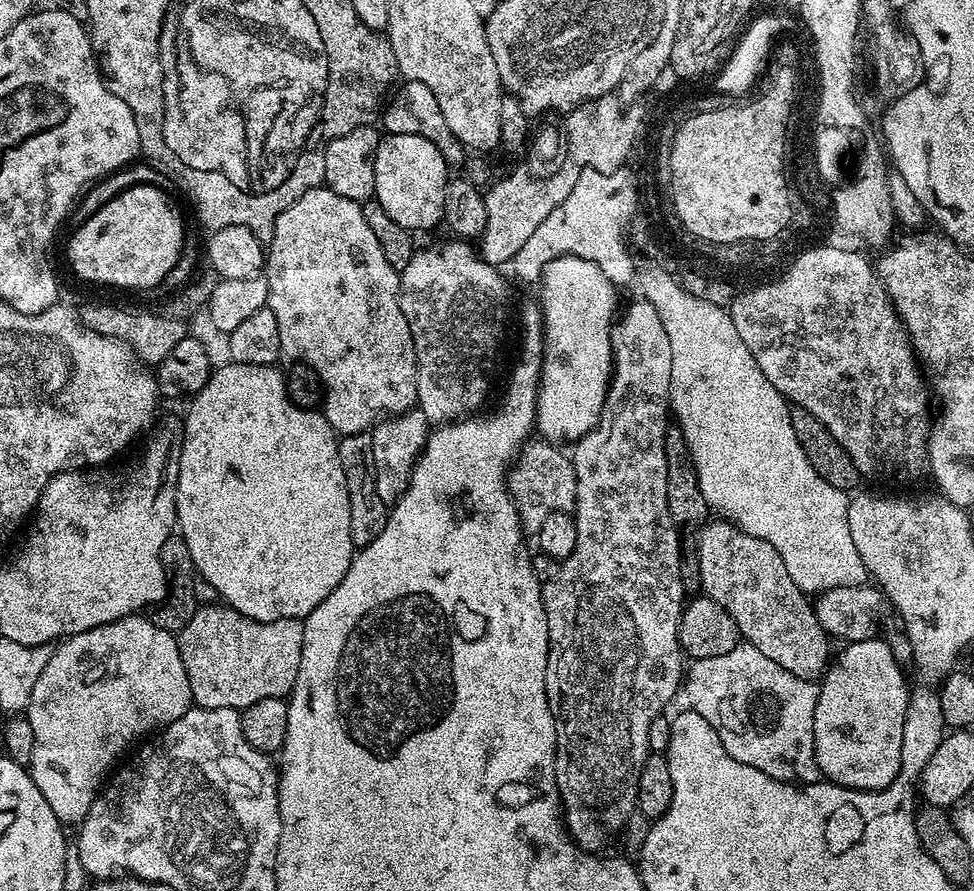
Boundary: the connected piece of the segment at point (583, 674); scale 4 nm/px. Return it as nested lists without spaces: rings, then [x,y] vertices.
[[[637,298],[628,309],[619,313],[618,319],[612,325],[612,380],[608,383],[608,393],[606,394],[606,402],[604,409],[600,415],[600,421],[594,426],[594,430],[590,430],[581,440],[575,441],[573,452],[570,452],[570,459],[574,466],[574,474],[576,475],[576,507],[574,509],[574,519],[577,526],[577,542],[574,543],[574,550],[559,565],[556,577],[552,581],[543,585],[544,593],[544,609],[546,610],[546,626],[548,627],[548,661],[546,662],[546,698],[548,705],[552,711],[554,718],[554,726],[556,727],[556,785],[560,791],[560,807],[562,809],[562,819],[565,828],[568,830],[569,836],[572,837],[577,848],[589,853],[596,854],[601,851],[600,848],[608,840],[608,832],[619,833],[632,811],[636,810],[636,795],[638,794],[638,778],[642,774],[642,766],[649,758],[648,735],[650,734],[650,722],[654,722],[654,718],[658,718],[665,711],[664,707],[671,702],[676,696],[676,691],[681,691],[682,681],[686,676],[686,657],[680,650],[680,639],[678,638],[678,626],[680,625],[680,613],[683,612],[686,603],[686,595],[684,596],[685,577],[682,575],[682,547],[680,548],[680,536],[677,525],[673,524],[670,518],[670,510],[666,502],[666,446],[664,439],[670,427],[670,338],[666,338],[666,326],[662,326],[662,318],[658,318],[658,310],[654,310],[654,306],[648,300]]]

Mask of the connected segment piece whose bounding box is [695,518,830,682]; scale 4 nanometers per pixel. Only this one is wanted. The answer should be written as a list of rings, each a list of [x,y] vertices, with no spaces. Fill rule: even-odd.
[[[723,518],[713,519],[705,524],[698,533],[698,539],[700,548],[697,547],[695,553],[700,563],[698,583],[704,587],[701,588],[703,595],[718,602],[718,606],[722,606],[722,610],[726,610],[726,614],[734,618],[741,637],[758,650],[762,650],[766,658],[778,662],[782,670],[790,670],[790,674],[803,680],[819,681],[830,663],[830,655],[828,656],[830,637],[820,625],[809,597],[791,580],[778,551],[774,550],[769,542],[740,531],[735,524]]]

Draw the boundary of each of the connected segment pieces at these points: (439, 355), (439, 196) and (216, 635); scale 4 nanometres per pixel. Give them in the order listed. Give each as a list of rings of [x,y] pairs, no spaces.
[[[452,238],[449,244],[440,244],[437,248],[424,248],[413,251],[410,262],[403,268],[400,274],[400,305],[402,314],[410,326],[410,334],[414,338],[414,350],[416,351],[416,402],[418,411],[426,414],[429,425],[439,426],[451,424],[457,420],[463,420],[473,414],[479,413],[485,407],[484,399],[492,388],[492,371],[496,368],[496,355],[504,344],[504,335],[508,332],[508,315],[512,312],[512,296],[508,293],[508,284],[499,267],[488,263],[483,255],[471,243],[463,239]]]
[[[388,134],[383,137],[374,158],[374,199],[380,203],[382,210],[398,226],[407,228],[413,234],[419,234],[423,228],[432,228],[443,221],[443,199],[450,181],[450,166],[439,150],[426,138],[414,134]]]
[[[223,603],[209,608],[197,607],[194,618],[178,634],[178,643],[186,674],[190,678],[192,702],[197,708],[235,708],[243,710],[262,698],[287,698],[298,678],[298,662],[302,660],[304,626],[300,620],[258,622],[240,616]]]

